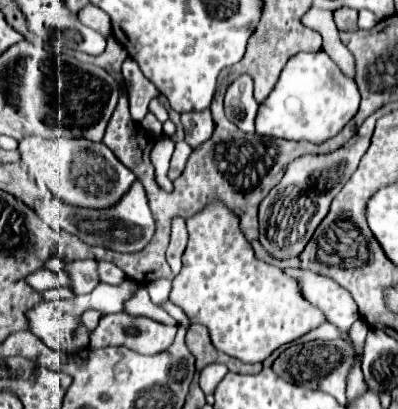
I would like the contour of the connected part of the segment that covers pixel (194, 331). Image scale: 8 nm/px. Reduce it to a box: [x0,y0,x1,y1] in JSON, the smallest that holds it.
[186,324,242,372]

